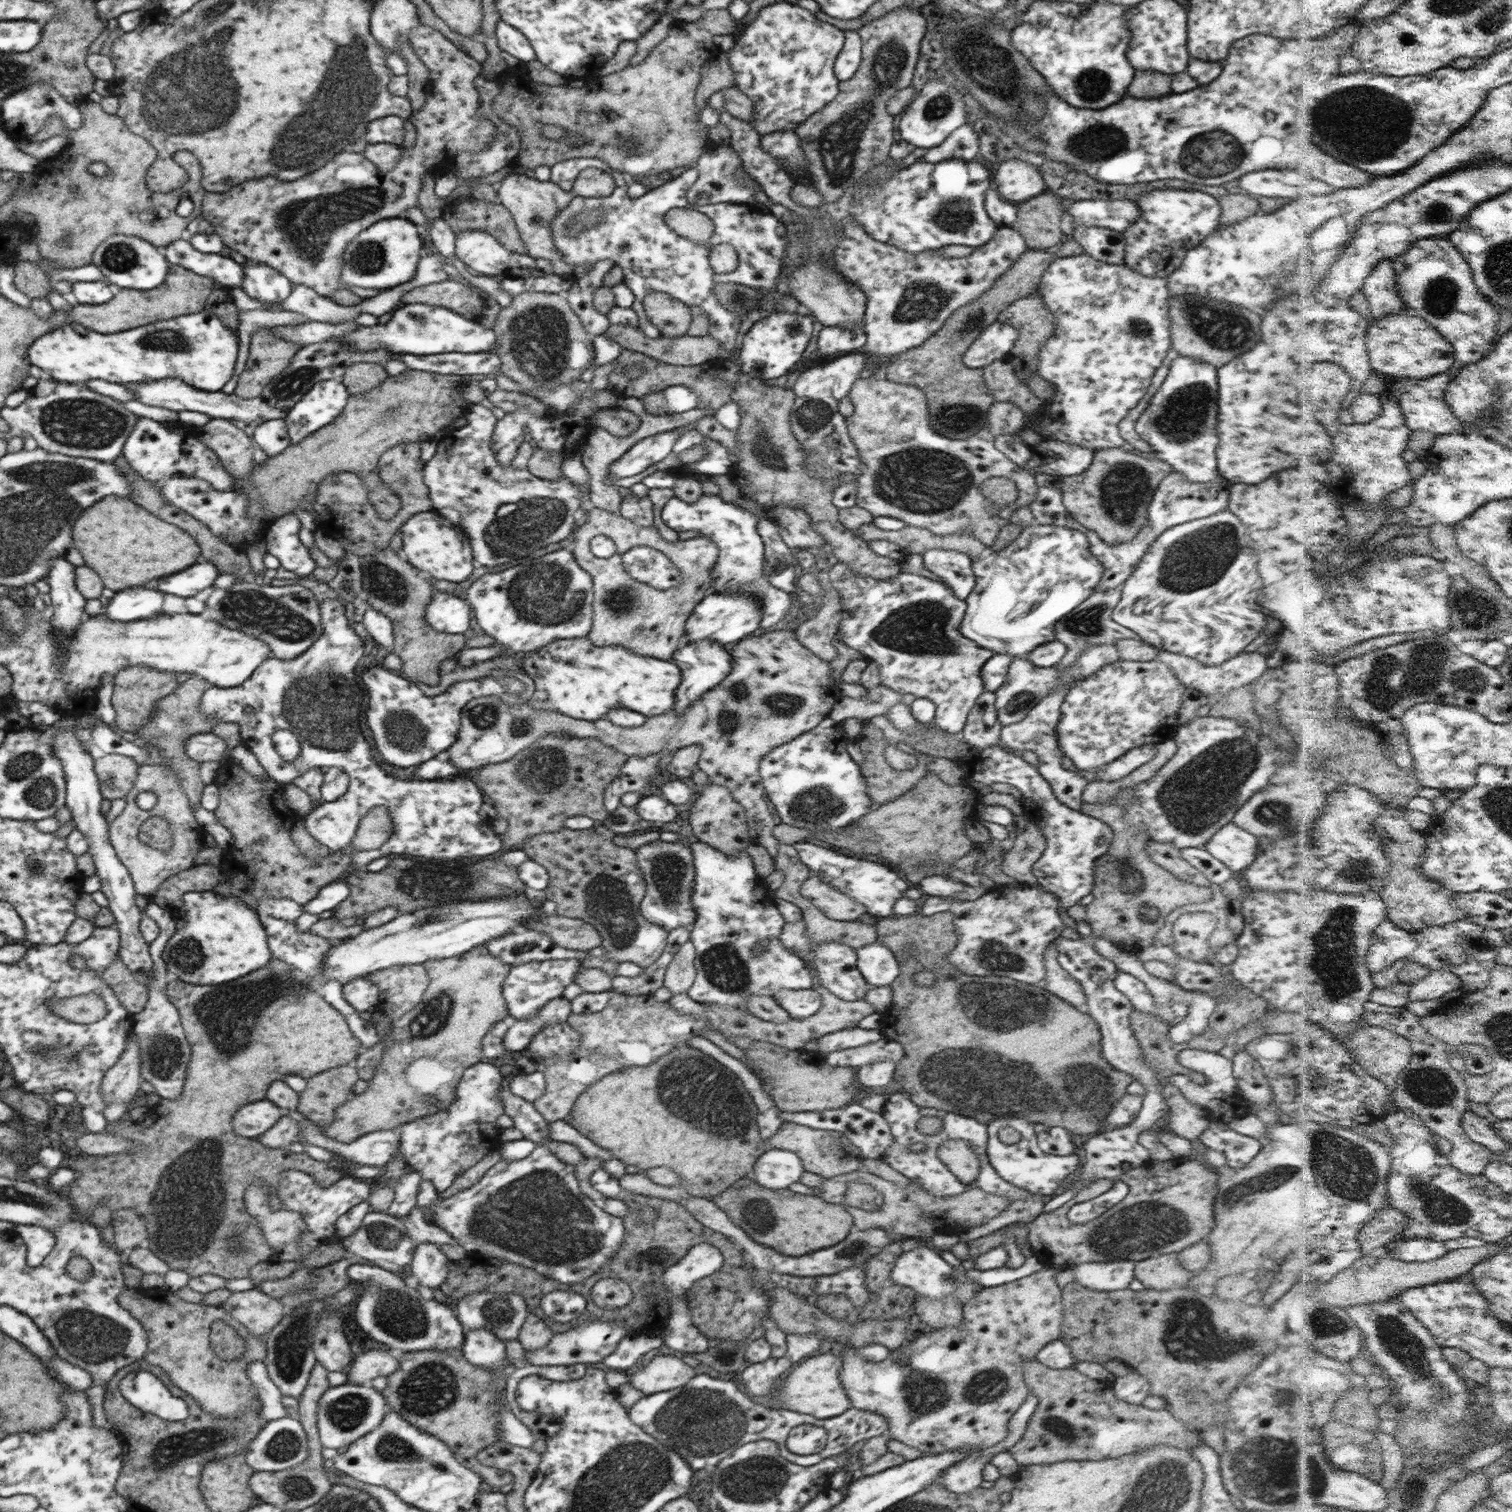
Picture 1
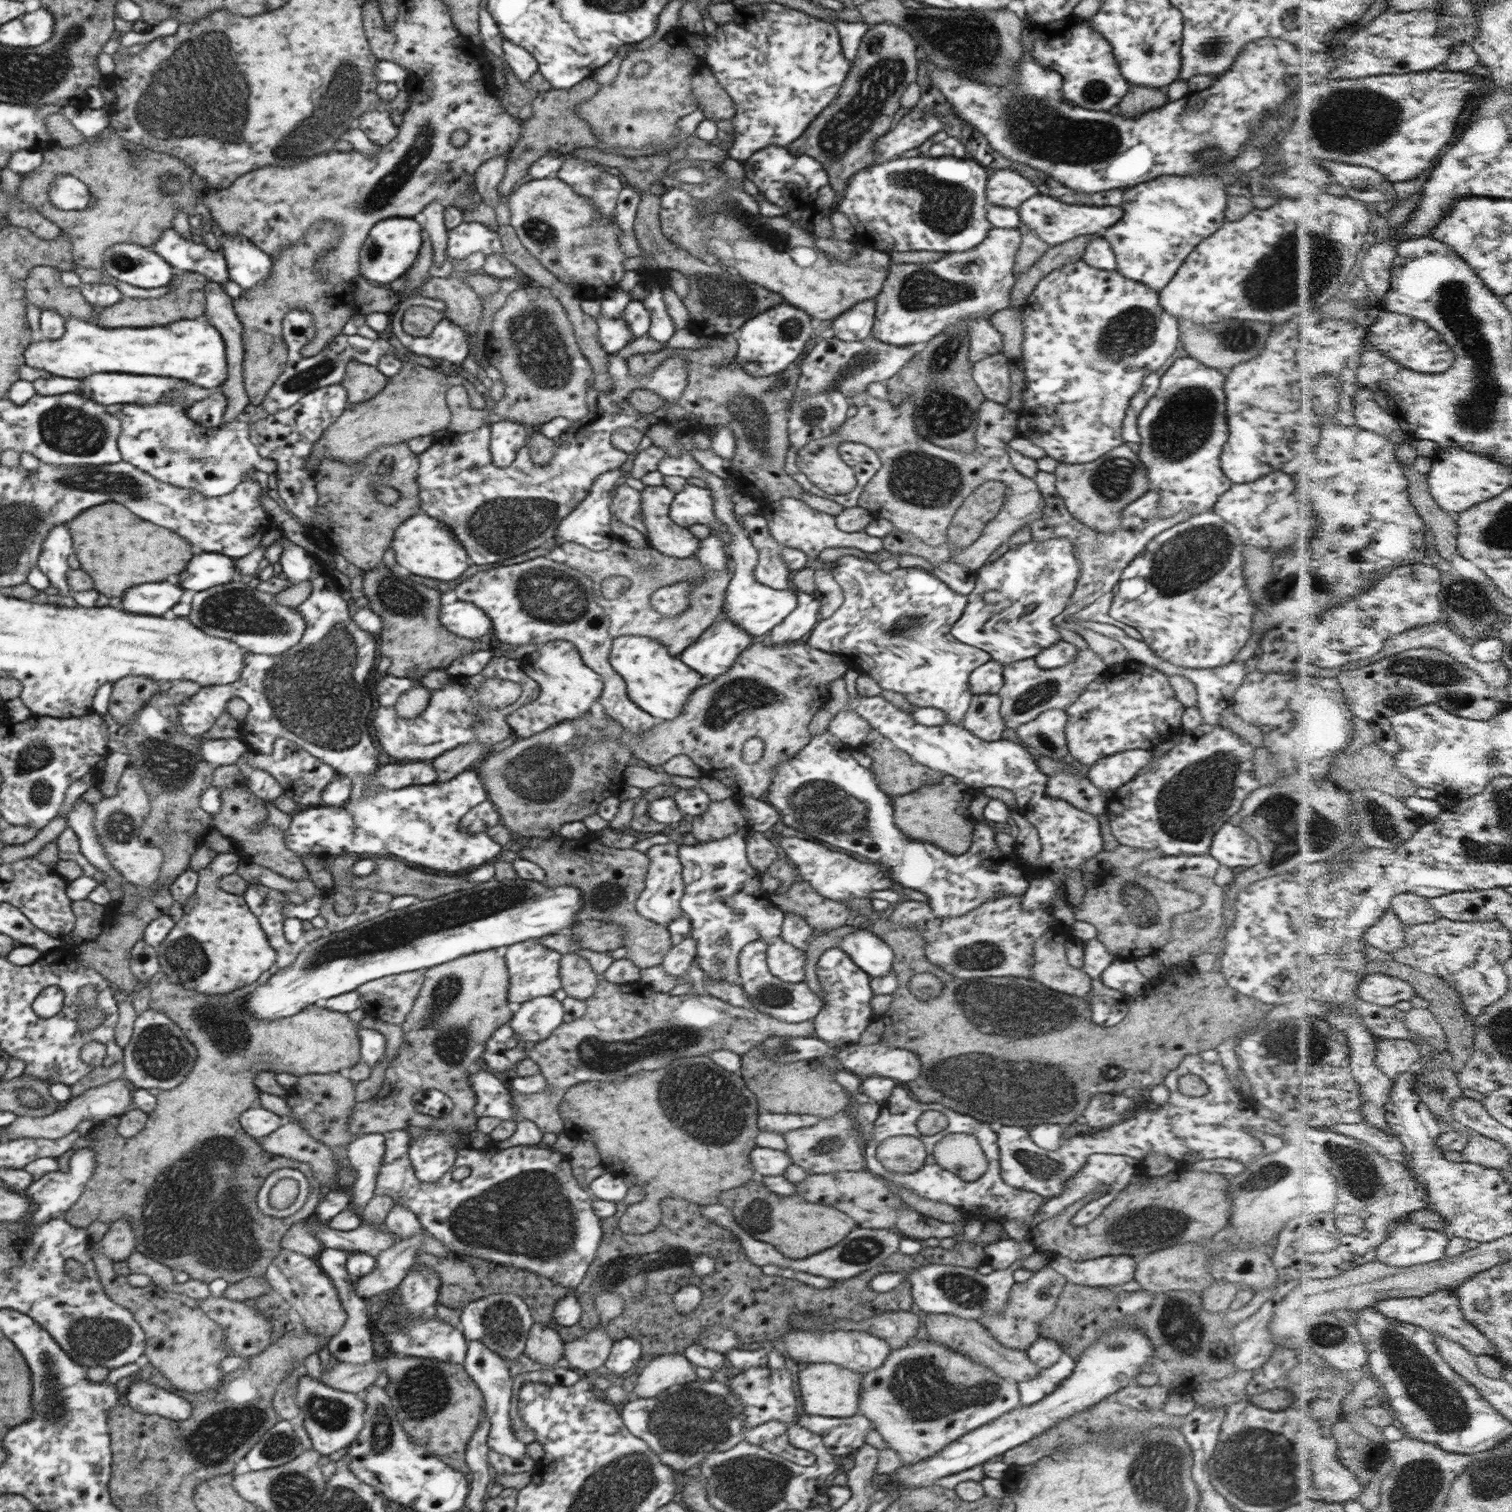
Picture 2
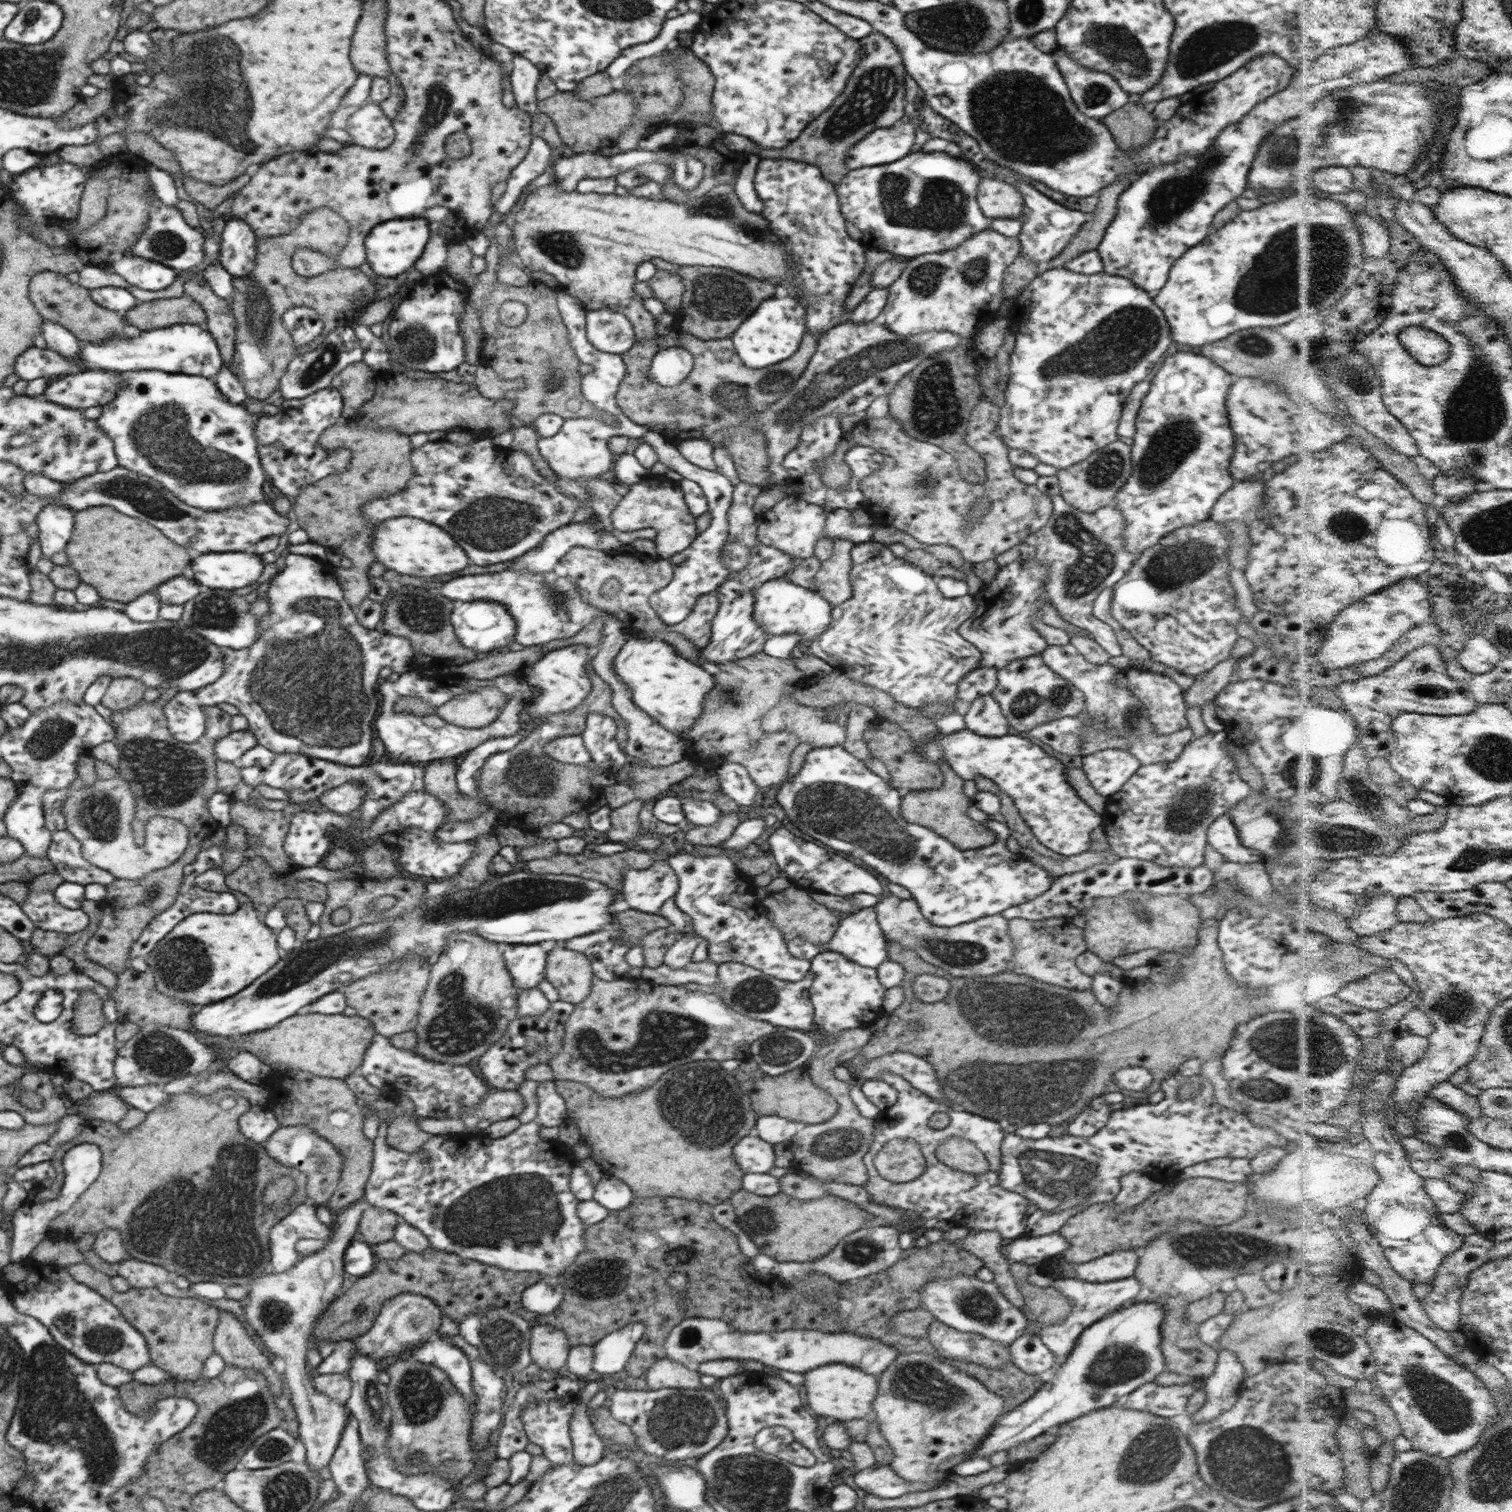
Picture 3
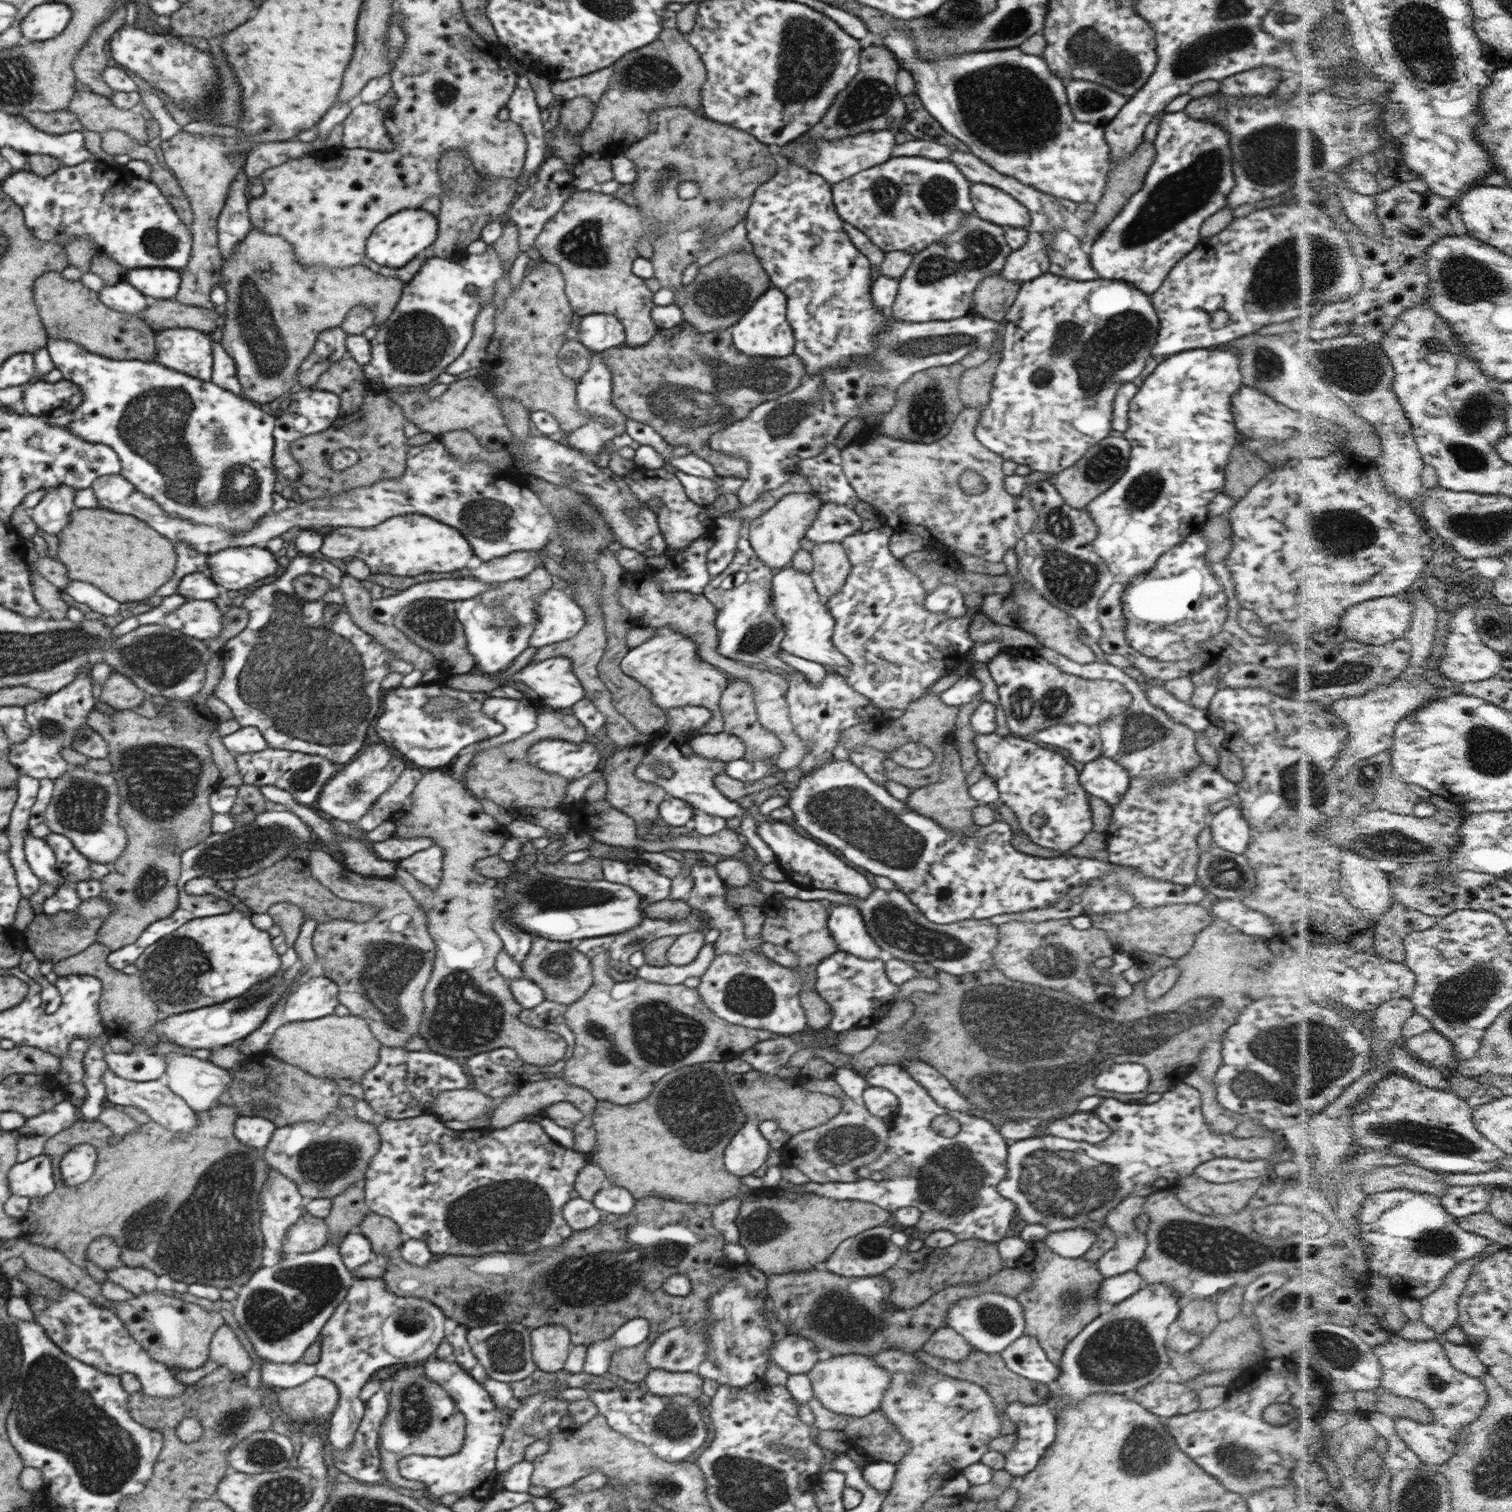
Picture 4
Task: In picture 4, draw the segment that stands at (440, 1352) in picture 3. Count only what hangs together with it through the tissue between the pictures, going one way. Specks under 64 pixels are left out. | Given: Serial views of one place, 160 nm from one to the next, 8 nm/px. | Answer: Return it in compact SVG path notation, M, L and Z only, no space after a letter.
M434 1357L425 1360L424 1375L428 1380L437 1383L447 1395L452 1398L455 1406L464 1416L464 1441L461 1449L452 1456L438 1458L431 1456L410 1455L399 1460L398 1474L407 1480L417 1480L425 1486L424 1494L433 1500L443 1494L458 1494L461 1497L482 1500L492 1496L491 1489L496 1483L496 1451L501 1443L502 1432L510 1422L510 1411L516 1405L498 1409L491 1400L489 1394L481 1386L469 1377L463 1368L450 1358L438 1360Z

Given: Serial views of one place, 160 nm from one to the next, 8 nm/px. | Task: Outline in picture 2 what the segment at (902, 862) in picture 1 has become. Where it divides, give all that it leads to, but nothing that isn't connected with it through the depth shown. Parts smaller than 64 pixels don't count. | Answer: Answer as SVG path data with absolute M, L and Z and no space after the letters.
M944 775L937 784L924 784L913 792L893 797L893 824L901 834L913 840L929 842L947 854L964 854L970 848L973 831L977 827L968 812L968 804L973 796L973 787L955 777Z

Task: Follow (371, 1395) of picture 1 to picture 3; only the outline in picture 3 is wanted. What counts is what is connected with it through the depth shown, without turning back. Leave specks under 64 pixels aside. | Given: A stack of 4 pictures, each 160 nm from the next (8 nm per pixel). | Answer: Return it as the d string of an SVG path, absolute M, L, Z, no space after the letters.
M364 1199L355 1200L347 1208L338 1212L331 1236L324 1247L311 1254L300 1256L286 1271L262 1274L251 1280L251 1289L242 1300L243 1315L247 1326L255 1330L256 1340L271 1354L283 1360L284 1381L291 1394L290 1412L298 1422L298 1438L305 1449L305 1463L314 1471L322 1484L326 1469L339 1443L348 1411L340 1402L327 1398L313 1389L312 1377L307 1372L306 1354L309 1350L307 1339L311 1337L313 1324L319 1321L331 1301L347 1285L343 1270L345 1247L357 1237L357 1225L361 1212L368 1205Z

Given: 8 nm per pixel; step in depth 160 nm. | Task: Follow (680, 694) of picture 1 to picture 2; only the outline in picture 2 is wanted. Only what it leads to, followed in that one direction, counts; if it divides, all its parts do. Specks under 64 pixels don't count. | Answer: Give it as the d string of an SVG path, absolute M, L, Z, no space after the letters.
M725 615L717 618L689 645L689 648L684 648L683 652L681 652L681 658L679 660L683 664L687 664L691 670L699 672L704 682L723 674L733 664L737 655L751 643L752 637L743 634L743 630L733 623Z

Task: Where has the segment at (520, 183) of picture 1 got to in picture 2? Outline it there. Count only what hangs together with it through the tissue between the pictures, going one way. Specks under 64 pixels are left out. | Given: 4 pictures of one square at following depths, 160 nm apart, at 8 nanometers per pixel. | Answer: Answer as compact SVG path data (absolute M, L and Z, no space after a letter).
M553 175L521 183L515 191L511 191L506 196L506 202L510 210L509 226L515 231L521 246L524 246L525 250L536 258L547 272L553 274L563 285L568 286L574 295L580 299L597 300L617 288L618 282L624 275L621 262L626 257L617 241L620 230L615 225L614 214L613 220L600 217L591 201L576 195L569 185Z

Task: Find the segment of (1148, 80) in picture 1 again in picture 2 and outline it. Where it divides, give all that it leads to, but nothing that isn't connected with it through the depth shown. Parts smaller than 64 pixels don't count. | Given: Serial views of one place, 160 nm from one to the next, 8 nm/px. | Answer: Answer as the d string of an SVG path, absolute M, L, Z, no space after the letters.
M1130 85L1125 96L1116 104L1114 112L1132 118L1150 108L1163 106L1166 102L1166 93L1161 92L1159 88Z

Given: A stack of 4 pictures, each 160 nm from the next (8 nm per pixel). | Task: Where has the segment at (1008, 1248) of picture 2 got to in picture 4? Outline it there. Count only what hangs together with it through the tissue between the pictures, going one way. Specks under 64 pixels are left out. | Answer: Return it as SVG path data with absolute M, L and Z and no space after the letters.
M1081 1227L1051 1231L1043 1241L1055 1254L1062 1257L1081 1257L1096 1236Z

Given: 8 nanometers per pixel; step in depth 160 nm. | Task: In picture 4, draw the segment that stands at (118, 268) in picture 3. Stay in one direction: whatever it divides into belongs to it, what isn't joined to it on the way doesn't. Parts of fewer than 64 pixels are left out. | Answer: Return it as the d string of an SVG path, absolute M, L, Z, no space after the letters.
M145 267L126 270L127 282L144 294L155 299L171 299L178 291L180 271L165 267Z

